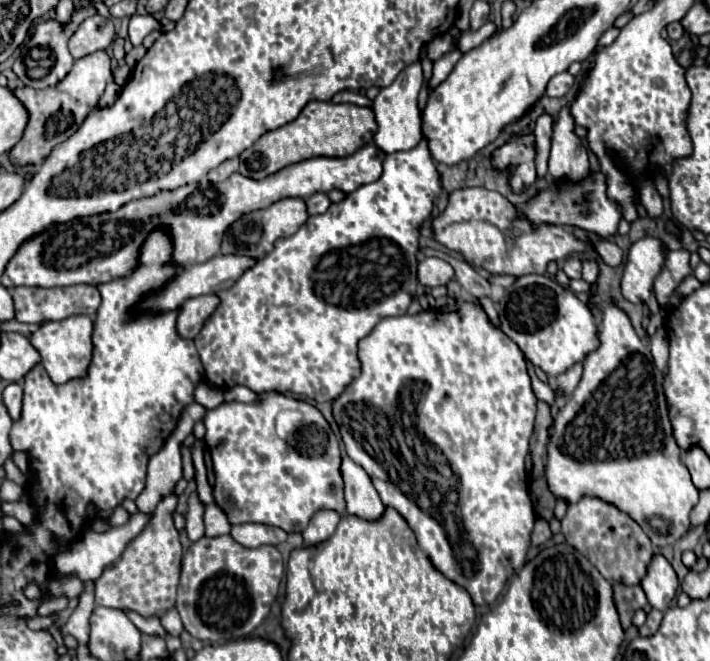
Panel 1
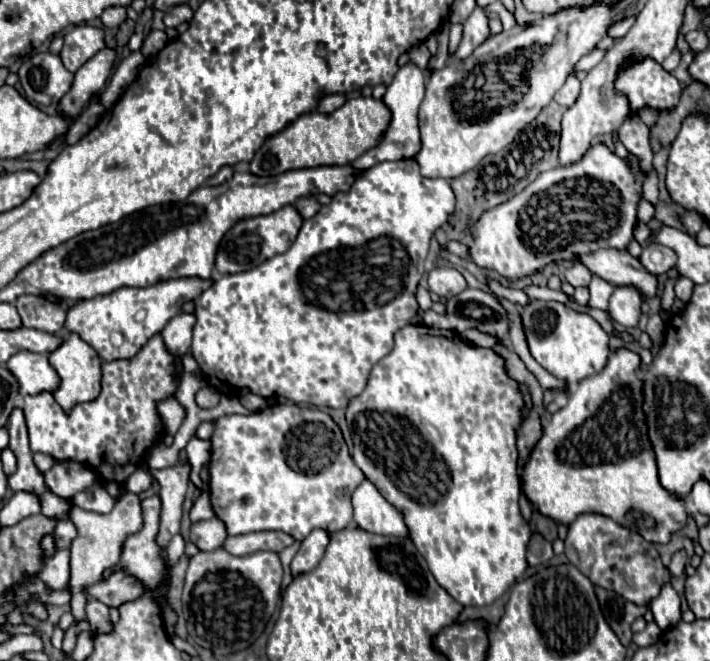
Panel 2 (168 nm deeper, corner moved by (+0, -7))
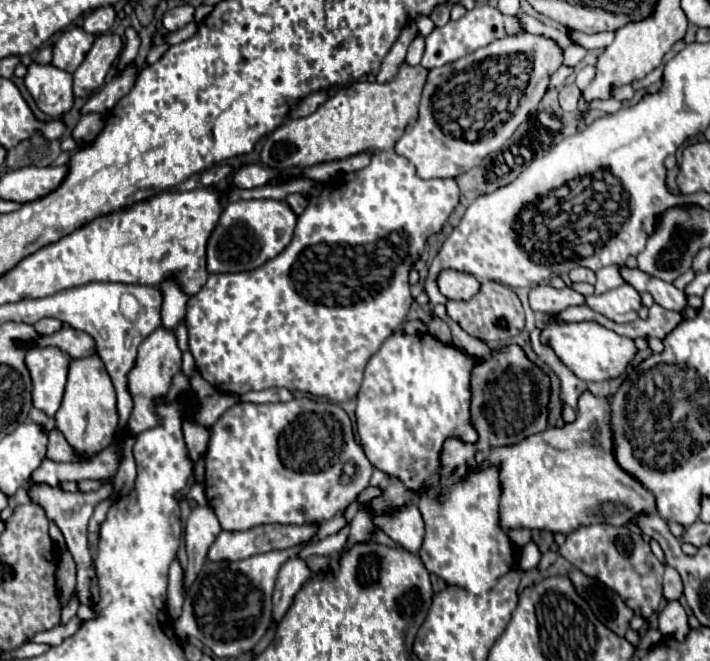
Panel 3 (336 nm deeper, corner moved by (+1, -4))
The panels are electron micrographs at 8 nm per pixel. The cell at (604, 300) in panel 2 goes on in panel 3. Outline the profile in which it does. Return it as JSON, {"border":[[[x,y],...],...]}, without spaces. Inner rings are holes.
{"border":[[[610,265],[610,267],[602,267],[602,269],[596,271],[598,281],[596,281],[594,287],[596,287],[598,295],[604,293],[604,291],[608,291],[608,289],[620,287],[624,283],[624,279],[620,275],[620,269],[622,269],[622,265]]]}

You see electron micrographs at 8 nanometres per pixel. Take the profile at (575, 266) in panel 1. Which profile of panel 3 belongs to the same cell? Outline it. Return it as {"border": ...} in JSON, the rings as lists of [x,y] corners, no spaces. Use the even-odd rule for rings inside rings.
{"border":[[[578,267],[578,269],[572,269],[572,271],[570,271],[570,279],[572,279],[574,283],[580,283],[580,281],[584,281],[584,283],[594,283],[594,281],[596,281],[596,273],[594,273],[592,269]]]}

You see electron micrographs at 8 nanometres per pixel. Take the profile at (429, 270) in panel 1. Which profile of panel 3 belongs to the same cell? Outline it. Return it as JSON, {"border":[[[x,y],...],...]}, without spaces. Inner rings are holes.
{"border":[[[446,269],[438,277],[438,287],[448,299],[460,299],[460,301],[470,301],[480,289],[480,281],[474,275],[460,273]]]}

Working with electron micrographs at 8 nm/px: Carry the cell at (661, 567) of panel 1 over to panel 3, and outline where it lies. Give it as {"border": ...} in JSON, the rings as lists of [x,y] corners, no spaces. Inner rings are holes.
{"border":[[[670,601],[666,605],[666,609],[658,615],[658,621],[660,621],[660,625],[658,625],[660,633],[666,637],[674,637],[678,641],[684,641],[686,633],[690,631],[688,615],[678,601]]]}

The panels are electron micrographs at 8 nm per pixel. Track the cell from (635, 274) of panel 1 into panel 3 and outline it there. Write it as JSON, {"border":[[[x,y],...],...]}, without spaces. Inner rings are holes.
{"border":[[[626,283],[602,295],[586,297],[586,305],[614,323],[630,323],[638,319],[638,309],[642,303],[640,303],[640,293]]]}

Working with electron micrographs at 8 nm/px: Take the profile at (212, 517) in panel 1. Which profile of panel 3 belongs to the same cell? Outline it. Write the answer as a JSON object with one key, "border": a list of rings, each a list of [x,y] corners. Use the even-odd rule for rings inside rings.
{"border":[[[202,505],[202,507],[192,509],[186,529],[184,529],[186,551],[188,551],[188,567],[184,571],[186,589],[190,589],[198,571],[206,563],[206,553],[220,531],[222,531],[222,527],[218,523],[214,509],[210,509],[210,505]]]}

